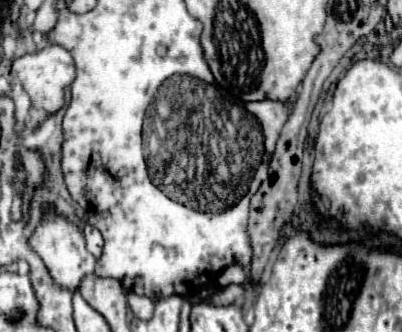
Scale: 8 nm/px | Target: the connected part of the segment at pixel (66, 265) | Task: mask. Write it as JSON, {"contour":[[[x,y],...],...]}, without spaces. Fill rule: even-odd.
{"contour":[[[45,204],[43,218],[27,242],[41,256],[51,278],[57,282],[57,286],[61,286],[65,290],[77,290],[81,284],[81,278],[85,278],[87,274],[93,274],[93,270],[95,270],[97,260],[93,254],[87,252],[83,232],[69,218],[55,214],[53,204]]]}

